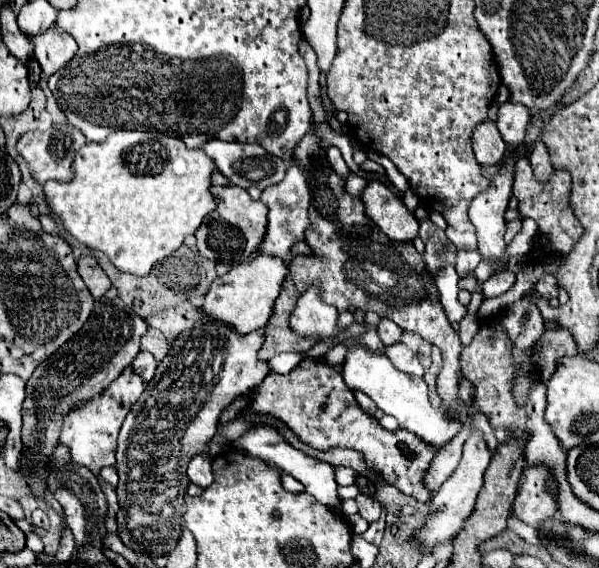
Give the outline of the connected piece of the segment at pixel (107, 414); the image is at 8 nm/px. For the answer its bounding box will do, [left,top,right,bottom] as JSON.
[60,366,144,478]

